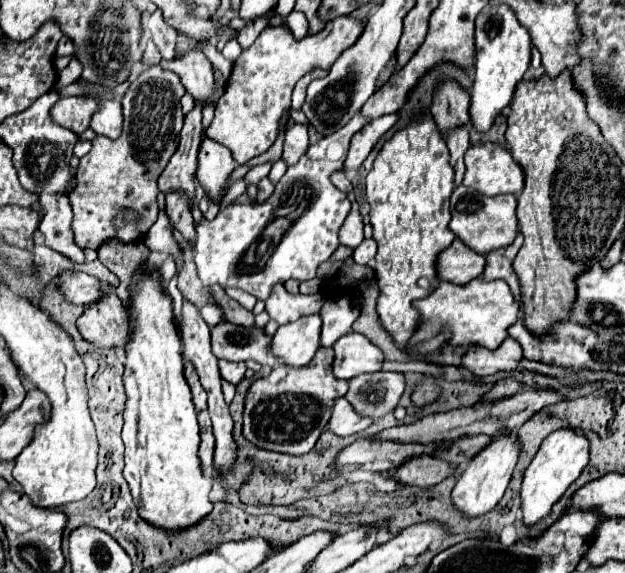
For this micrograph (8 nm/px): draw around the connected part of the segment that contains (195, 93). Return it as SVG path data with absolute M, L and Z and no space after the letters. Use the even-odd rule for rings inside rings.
M188 50L186 56L176 58L172 62L160 62L166 70L172 70L180 76L186 92L194 98L202 108L214 100L214 76L212 64L200 50Z

